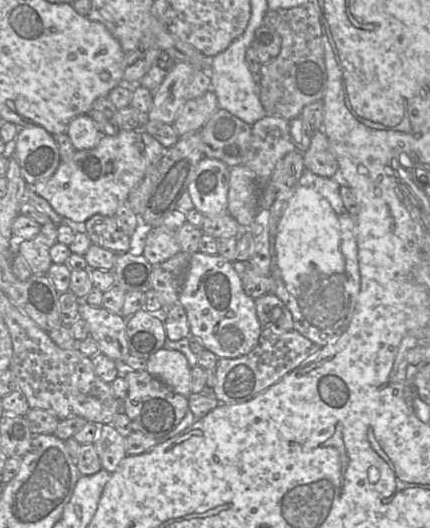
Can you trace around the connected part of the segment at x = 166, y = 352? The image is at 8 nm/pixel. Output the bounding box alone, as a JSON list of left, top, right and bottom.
[146,348,192,397]

